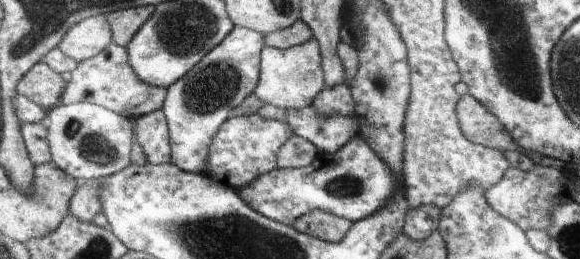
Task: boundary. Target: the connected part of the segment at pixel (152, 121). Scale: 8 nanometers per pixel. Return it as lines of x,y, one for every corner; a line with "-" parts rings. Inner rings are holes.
162,109
137,118
133,127
136,142
143,149
142,159
153,165
172,163
168,125

